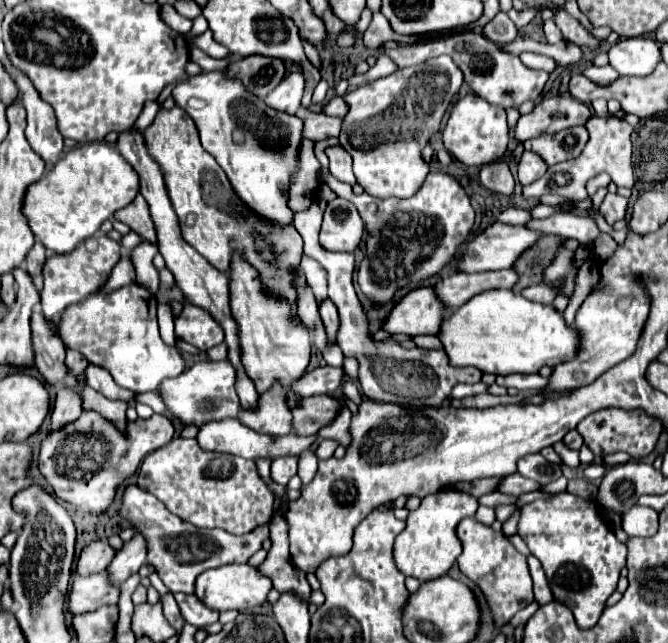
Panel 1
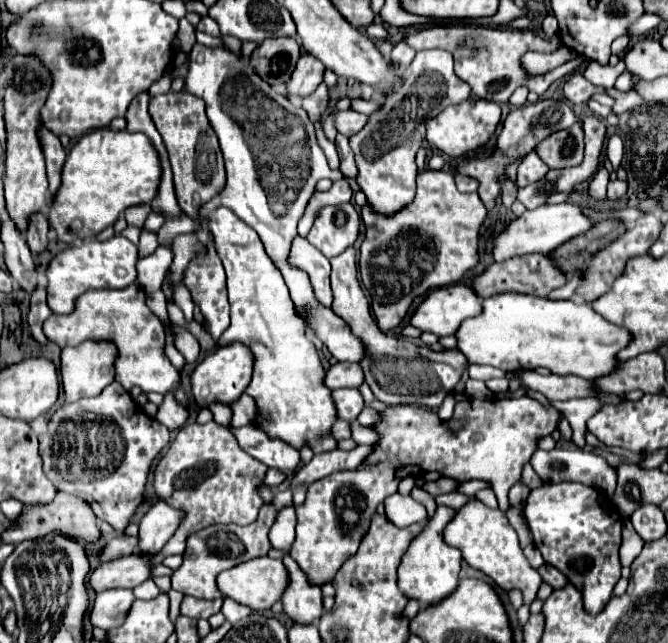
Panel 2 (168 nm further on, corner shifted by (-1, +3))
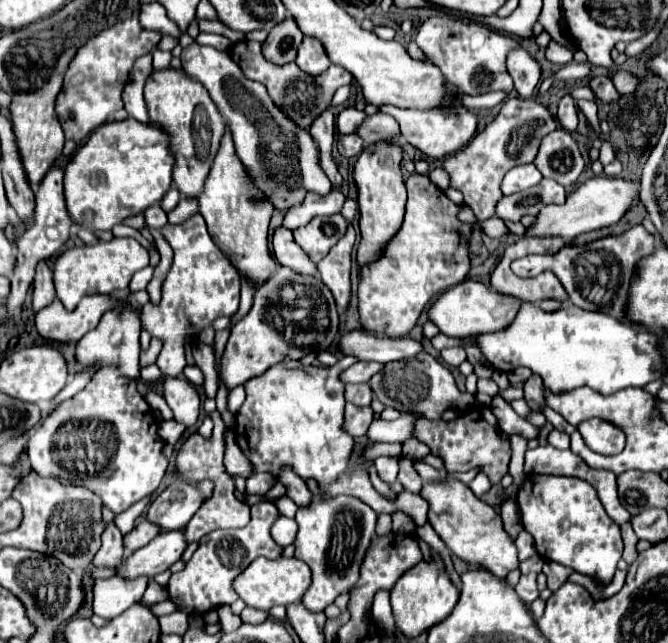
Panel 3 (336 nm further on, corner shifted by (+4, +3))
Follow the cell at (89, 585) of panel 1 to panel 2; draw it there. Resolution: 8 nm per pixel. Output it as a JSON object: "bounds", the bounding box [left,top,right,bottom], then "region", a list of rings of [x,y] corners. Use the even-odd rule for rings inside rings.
{"bounds":[89,551,153,593],"region":[[[135,551],[127,557],[101,563],[91,573],[89,583],[97,593],[101,593],[105,589],[113,589],[113,587],[133,589],[151,577],[151,559],[153,559],[153,555]]]}

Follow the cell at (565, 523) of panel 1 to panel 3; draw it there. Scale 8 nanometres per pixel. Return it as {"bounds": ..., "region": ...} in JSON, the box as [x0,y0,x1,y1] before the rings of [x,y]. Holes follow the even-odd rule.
{"bounds":[518,475,622,585],"region":[[[530,475],[518,491],[518,509],[524,529],[534,537],[538,555],[560,563],[606,585],[622,557],[620,527],[606,515],[594,487],[578,477]]]}

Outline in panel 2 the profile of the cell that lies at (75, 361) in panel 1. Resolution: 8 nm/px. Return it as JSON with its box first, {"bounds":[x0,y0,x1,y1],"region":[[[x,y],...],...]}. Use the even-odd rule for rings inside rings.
{"bounds":[61,341,117,403],"region":[[[83,341],[77,347],[65,347],[61,353],[61,377],[65,389],[65,401],[73,403],[81,397],[95,397],[107,385],[115,381],[115,357],[117,349],[111,341]]]}

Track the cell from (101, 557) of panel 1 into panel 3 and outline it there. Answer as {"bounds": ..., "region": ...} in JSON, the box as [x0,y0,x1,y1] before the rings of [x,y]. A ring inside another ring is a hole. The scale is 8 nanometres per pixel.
{"bounds":[124,521,158,553],"region":[[[148,521],[138,523],[128,535],[124,535],[124,549],[126,553],[134,553],[136,549],[144,547],[146,543],[150,543],[156,535],[158,535],[158,525],[152,525]]]}

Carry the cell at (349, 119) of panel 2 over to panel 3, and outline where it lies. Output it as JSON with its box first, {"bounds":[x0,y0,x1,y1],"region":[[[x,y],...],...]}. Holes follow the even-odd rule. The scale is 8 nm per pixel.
{"bounds":[356,113,400,143],"region":[[[374,113],[368,115],[358,127],[356,127],[358,137],[364,139],[364,143],[376,143],[382,139],[398,139],[400,137],[400,129],[398,123],[384,113]]]}

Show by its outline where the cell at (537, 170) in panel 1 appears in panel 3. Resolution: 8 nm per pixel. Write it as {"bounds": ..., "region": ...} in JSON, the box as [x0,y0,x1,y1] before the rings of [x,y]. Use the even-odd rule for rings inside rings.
{"bounds":[502,163,542,195],"region":[[[526,163],[526,165],[518,165],[514,169],[510,169],[502,181],[502,193],[504,195],[512,195],[516,191],[528,189],[532,185],[536,185],[542,179],[540,171],[536,169],[534,163]]]}

